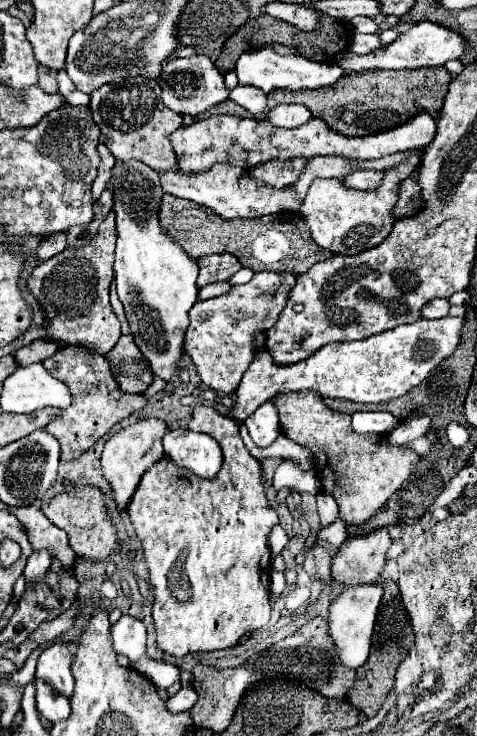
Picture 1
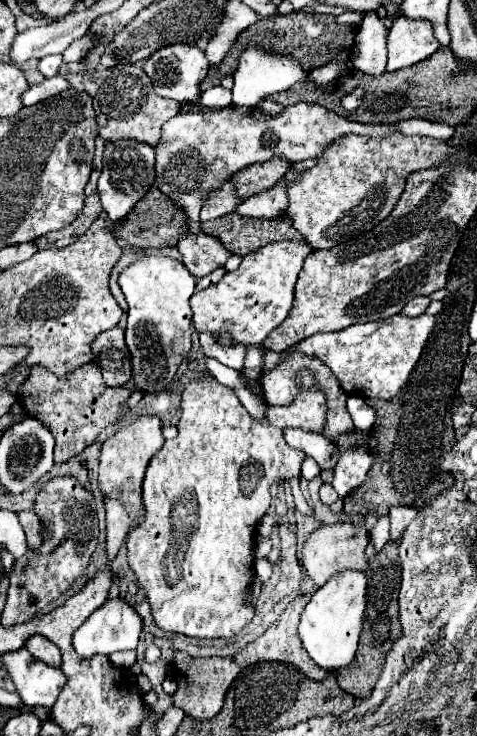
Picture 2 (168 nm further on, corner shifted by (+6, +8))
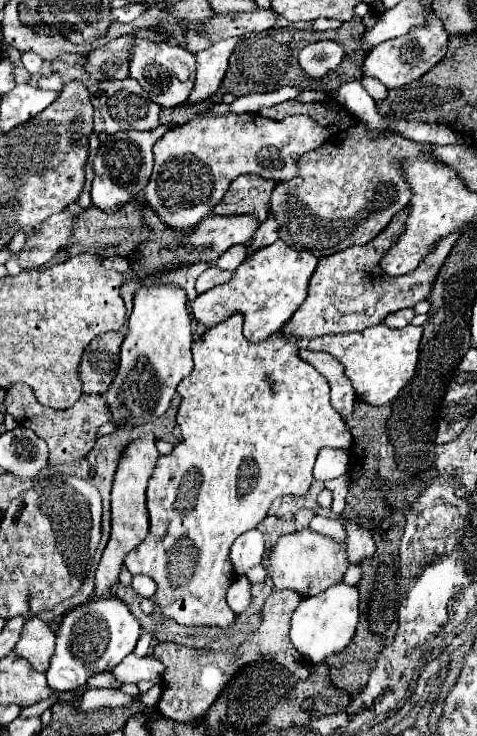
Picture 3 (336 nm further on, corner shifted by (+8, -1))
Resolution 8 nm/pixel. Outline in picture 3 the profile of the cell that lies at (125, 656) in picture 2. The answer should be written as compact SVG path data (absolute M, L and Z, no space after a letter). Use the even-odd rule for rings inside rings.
M128 655L120 663L120 667L112 669L112 673L114 673L114 677L118 681L124 681L124 683L136 683L140 679L148 679L152 683L162 683L164 665L156 657L136 657L136 655Z

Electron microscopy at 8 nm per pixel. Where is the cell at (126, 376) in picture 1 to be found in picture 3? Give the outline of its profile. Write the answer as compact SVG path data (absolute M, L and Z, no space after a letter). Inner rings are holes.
M110 331L98 335L82 353L78 365L78 377L82 381L82 393L98 393L102 395L110 381L116 377L118 369L118 353L124 341L122 331Z

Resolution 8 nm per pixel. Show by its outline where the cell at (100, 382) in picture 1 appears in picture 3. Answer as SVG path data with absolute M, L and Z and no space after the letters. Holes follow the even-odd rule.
M10 385L6 389L4 397L6 411L16 419L18 425L34 429L46 443L48 443L48 463L58 465L58 463L72 463L88 455L92 445L96 443L96 431L100 425L110 421L108 417L108 405L102 395L82 395L72 407L58 411L52 407L44 407L34 399L32 389L28 385Z

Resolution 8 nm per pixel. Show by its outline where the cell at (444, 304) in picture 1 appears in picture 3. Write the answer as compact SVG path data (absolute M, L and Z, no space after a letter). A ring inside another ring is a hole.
M402 309L402 311L390 313L390 315L384 319L384 323L386 323L388 327L392 327L392 329L396 329L396 327L406 327L406 325L412 321L412 317L414 317L414 311L412 311L412 309Z

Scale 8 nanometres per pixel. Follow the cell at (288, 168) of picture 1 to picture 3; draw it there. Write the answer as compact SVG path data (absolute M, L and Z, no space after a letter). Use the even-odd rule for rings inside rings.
M244 175L238 177L220 205L212 209L214 215L256 215L258 223L268 219L268 201L274 189L274 181L264 181L260 177Z

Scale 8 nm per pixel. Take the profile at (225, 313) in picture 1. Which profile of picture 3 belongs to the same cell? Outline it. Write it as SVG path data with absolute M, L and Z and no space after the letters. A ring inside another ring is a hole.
M278 239L276 243L258 249L252 257L248 257L236 269L232 281L200 293L190 303L192 313L196 321L200 321L204 327L222 321L232 313L244 313L244 337L248 337L248 341L252 343L262 341L264 337L276 333L286 321L290 321L296 309L304 303L308 295L308 281L316 265L316 255L308 251L296 251Z

